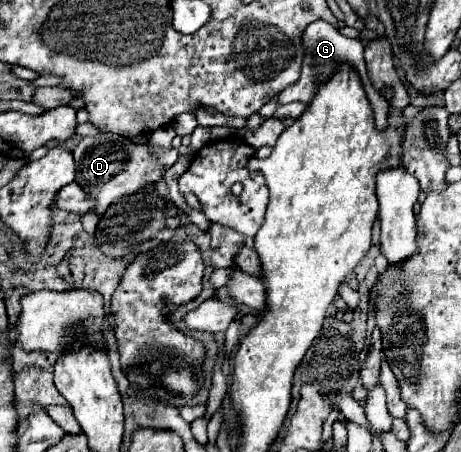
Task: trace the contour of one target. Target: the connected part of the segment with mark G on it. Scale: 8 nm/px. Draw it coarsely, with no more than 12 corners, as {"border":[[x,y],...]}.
{"border":[[325,20],[303,32],[301,76],[279,104],[309,104],[341,64],[367,92],[375,128],[389,126],[389,102],[367,76],[365,46]]}

